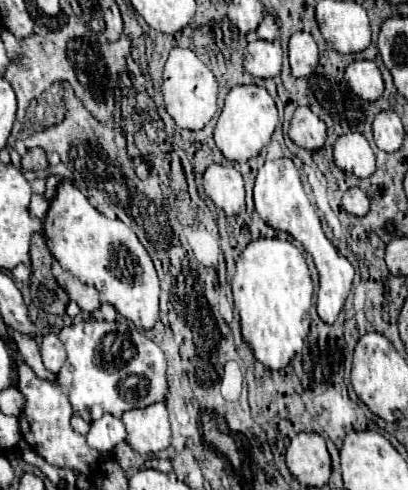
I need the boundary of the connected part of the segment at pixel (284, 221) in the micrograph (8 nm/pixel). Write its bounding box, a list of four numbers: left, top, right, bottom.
[254,158,354,324]

